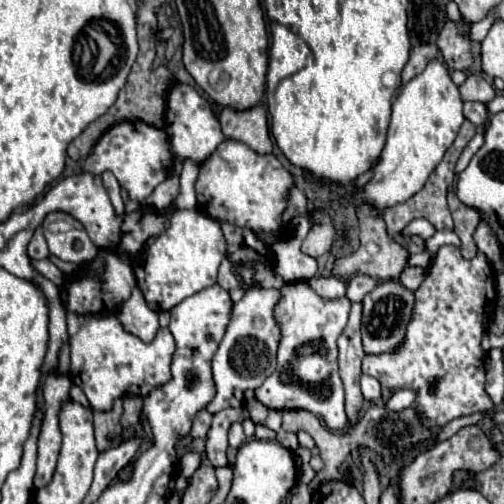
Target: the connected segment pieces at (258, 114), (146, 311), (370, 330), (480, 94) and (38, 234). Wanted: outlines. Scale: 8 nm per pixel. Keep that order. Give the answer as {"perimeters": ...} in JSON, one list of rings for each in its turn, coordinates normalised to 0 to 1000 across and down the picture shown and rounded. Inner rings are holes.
{"perimeters":[[[[520,206],[500,210],[492,218],[444,214],[437,226],[437,246],[440,246],[440,262],[448,266],[448,274],[488,282],[516,306],[540,302],[528,218]]],[[[266,571],[262,587],[238,603],[230,619],[234,635],[246,643],[246,651],[262,663],[270,663],[282,679],[302,679],[302,671],[313,659],[313,619],[298,615],[282,579]]],[[[762,560],[730,579],[718,595],[718,679],[726,702],[754,702],[778,698],[798,675],[806,659],[806,643],[817,623],[821,607],[821,579],[798,567],[794,560]]],[[[933,147],[925,163],[913,171],[913,190],[917,198],[948,198],[956,206],[968,206],[984,190],[984,179],[964,155]]],[[[75,448],[60,484],[56,484],[56,508],[67,512],[67,516],[83,516],[83,512],[95,512],[95,488],[91,488],[91,476],[87,476],[87,464],[83,464],[83,452]]]]}

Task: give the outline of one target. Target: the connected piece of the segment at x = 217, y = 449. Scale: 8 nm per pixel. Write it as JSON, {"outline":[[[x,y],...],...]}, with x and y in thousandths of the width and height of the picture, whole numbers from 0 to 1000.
{"outline":[[[448,810],[433,821],[425,821],[421,845],[413,853],[413,877],[409,877],[409,905],[417,909],[421,925],[452,925],[448,893],[452,893],[452,849],[460,837],[480,837],[492,829],[488,810]]]}

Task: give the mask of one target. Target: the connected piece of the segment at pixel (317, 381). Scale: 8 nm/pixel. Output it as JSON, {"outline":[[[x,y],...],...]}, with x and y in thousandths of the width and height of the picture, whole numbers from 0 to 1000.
{"outline":[[[607,560],[563,563],[560,591],[548,607],[548,635],[556,639],[560,675],[552,690],[552,738],[528,750],[508,774],[508,790],[536,813],[599,810],[635,825],[655,853],[690,853],[683,817],[683,766],[671,742],[671,690],[667,675],[679,663],[694,595],[643,595]]]}

